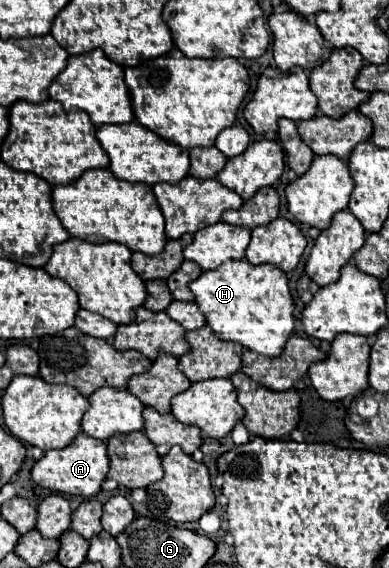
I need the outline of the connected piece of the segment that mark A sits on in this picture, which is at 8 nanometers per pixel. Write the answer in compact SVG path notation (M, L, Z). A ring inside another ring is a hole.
M80 433L68 447L64 449L50 449L38 459L30 471L34 483L40 487L58 491L58 493L68 493L68 495L82 495L90 497L100 491L102 481L106 479L108 473L108 453L106 453L106 443L94 437L88 437Z

